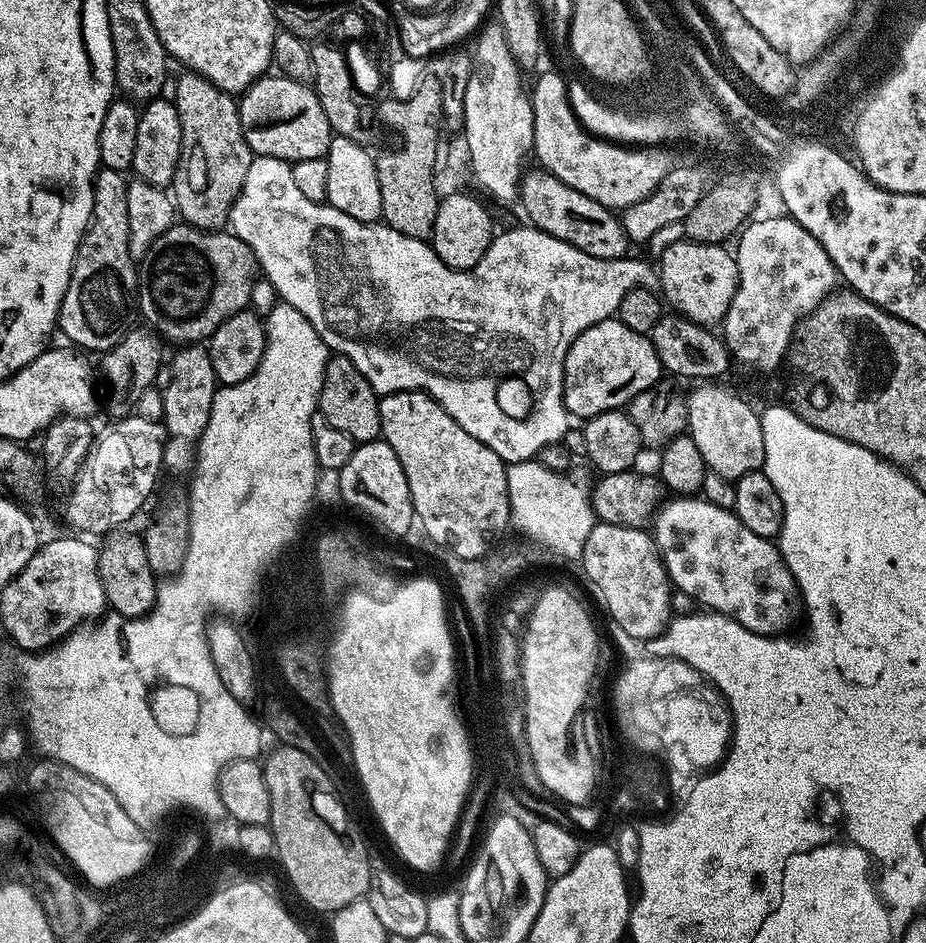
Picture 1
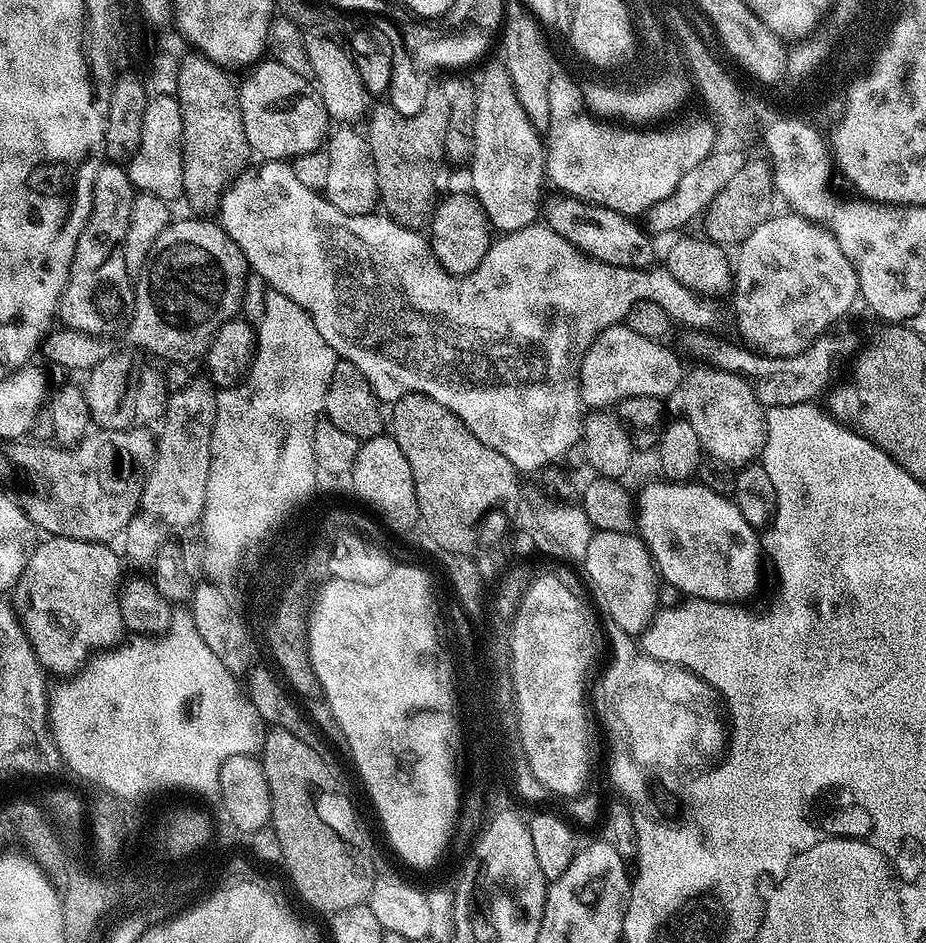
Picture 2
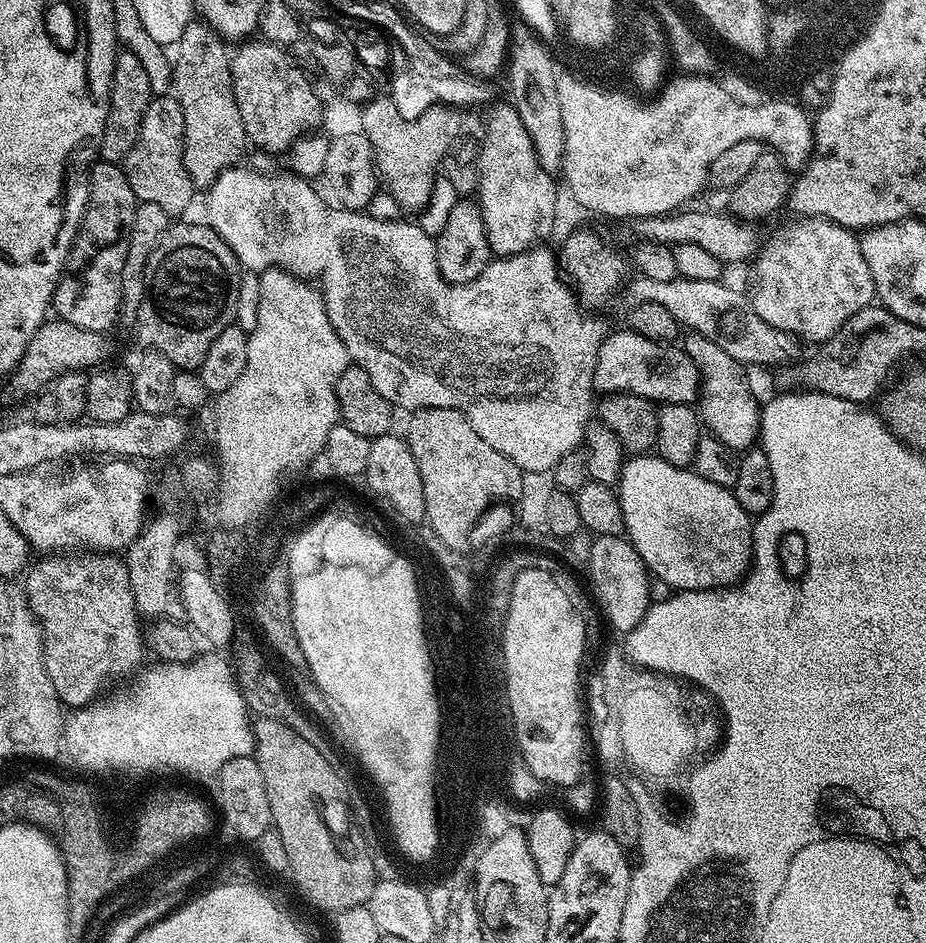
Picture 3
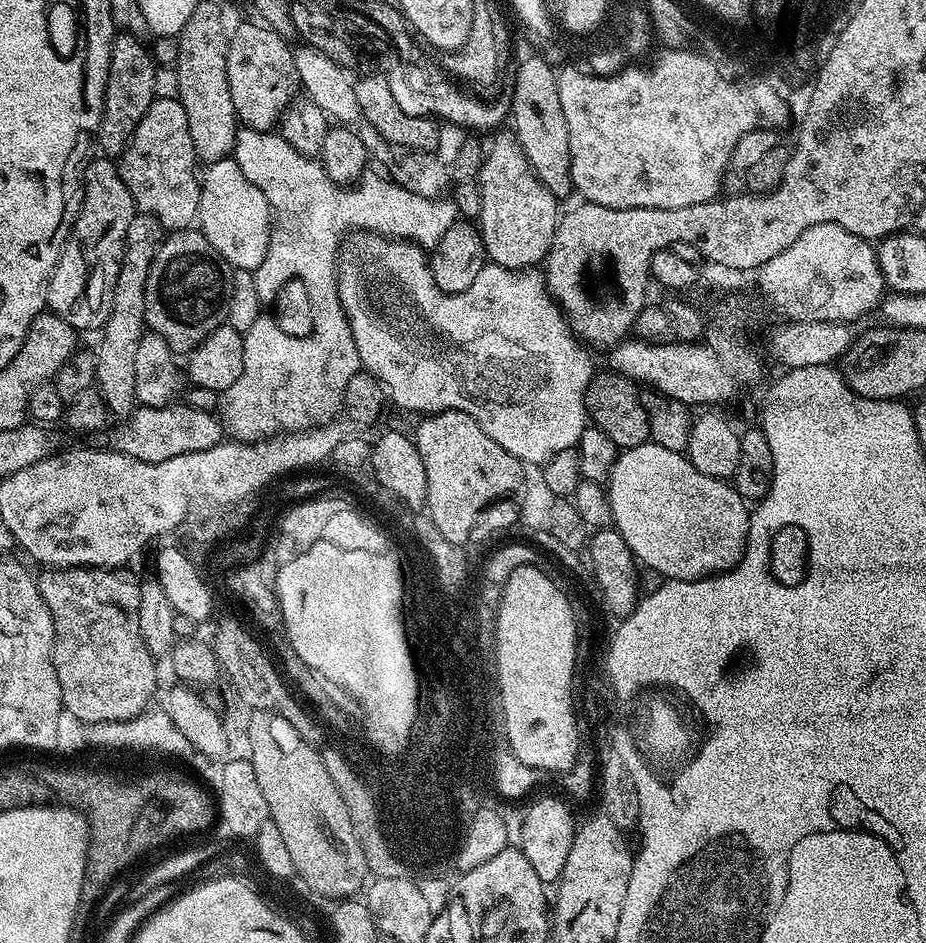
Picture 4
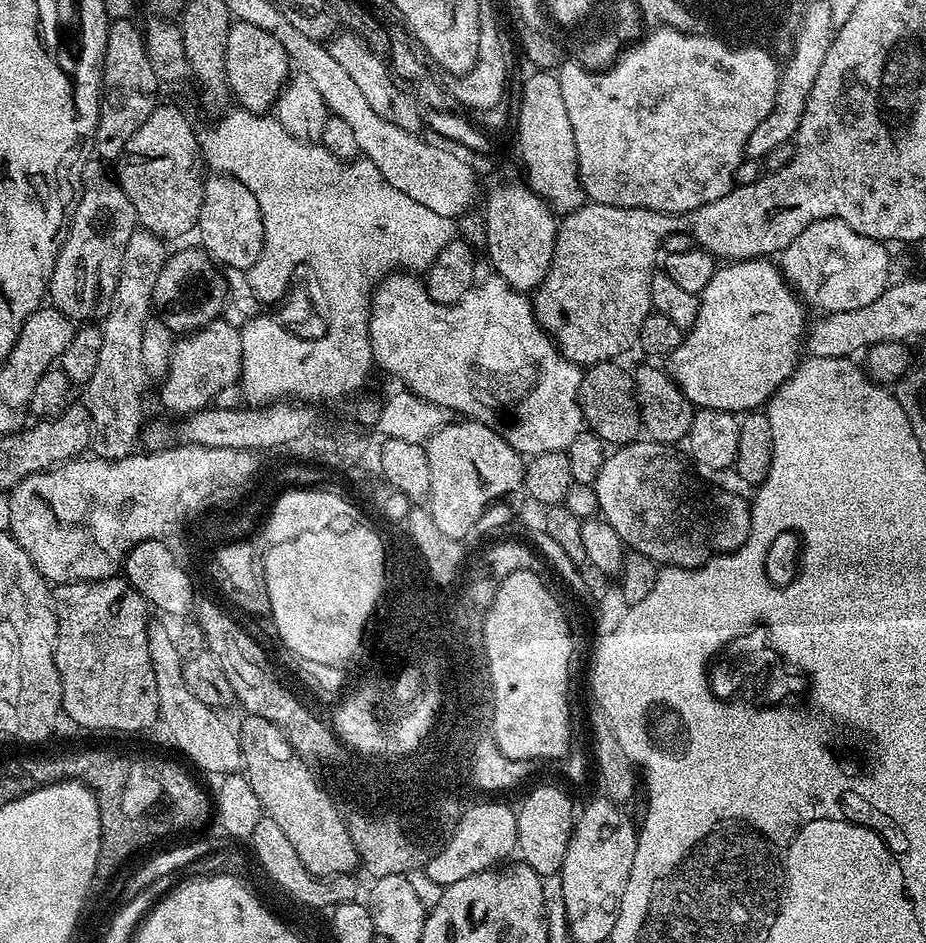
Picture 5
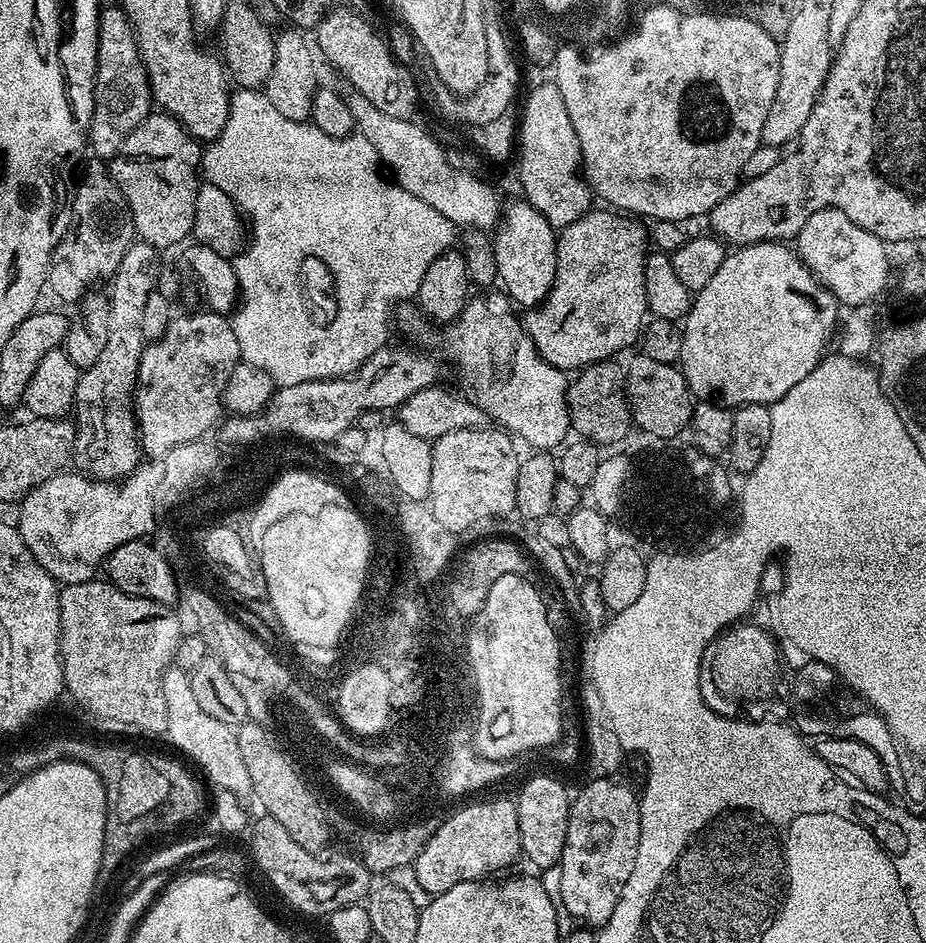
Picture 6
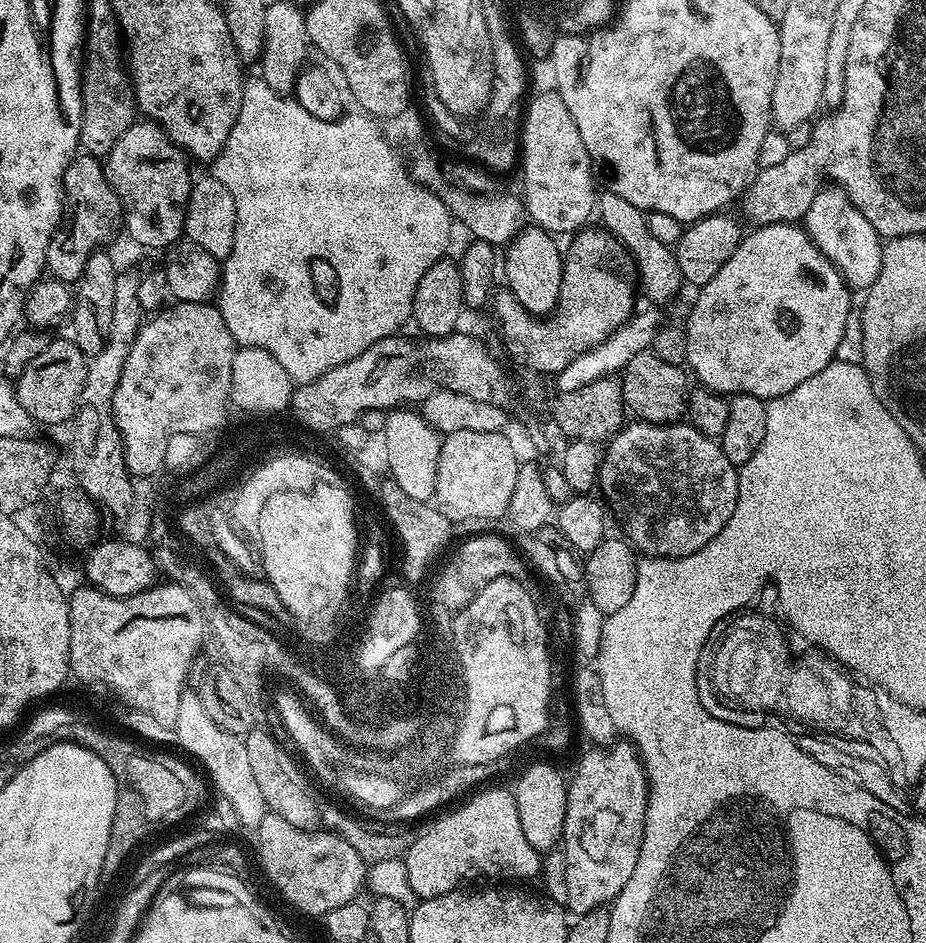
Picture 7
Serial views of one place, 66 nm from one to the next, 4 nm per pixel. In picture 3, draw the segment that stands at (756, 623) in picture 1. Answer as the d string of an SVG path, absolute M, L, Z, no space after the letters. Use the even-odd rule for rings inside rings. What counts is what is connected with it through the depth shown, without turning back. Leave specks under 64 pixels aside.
M636 454L623 461L623 468L618 479L618 495L622 506L624 531L626 539L638 550L642 562L648 567L653 577L668 582L670 587L678 592L693 592L694 590L710 590L711 588L730 588L740 583L748 574L748 569L754 557L754 541L752 539L753 517L742 506L738 506L738 498L733 494L731 487L723 488L708 478L700 477L691 467L679 468L666 462L661 456L655 454Z

